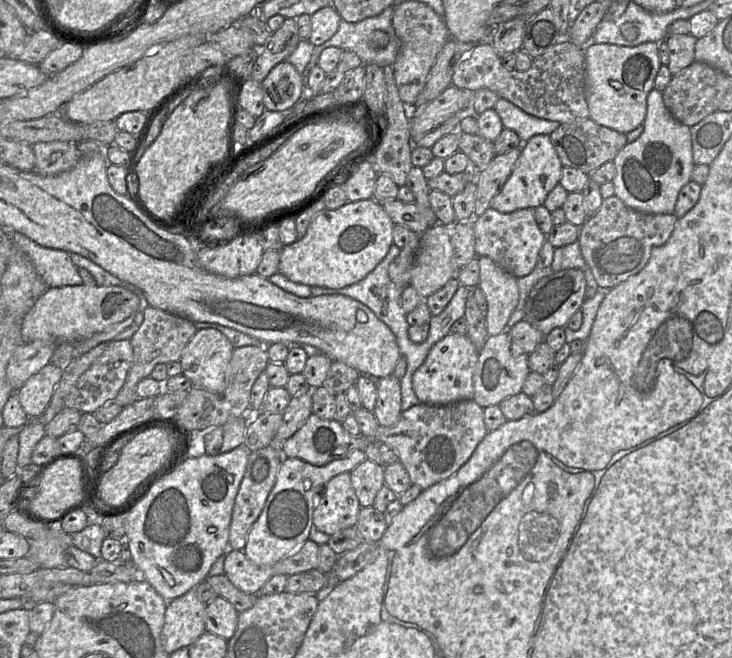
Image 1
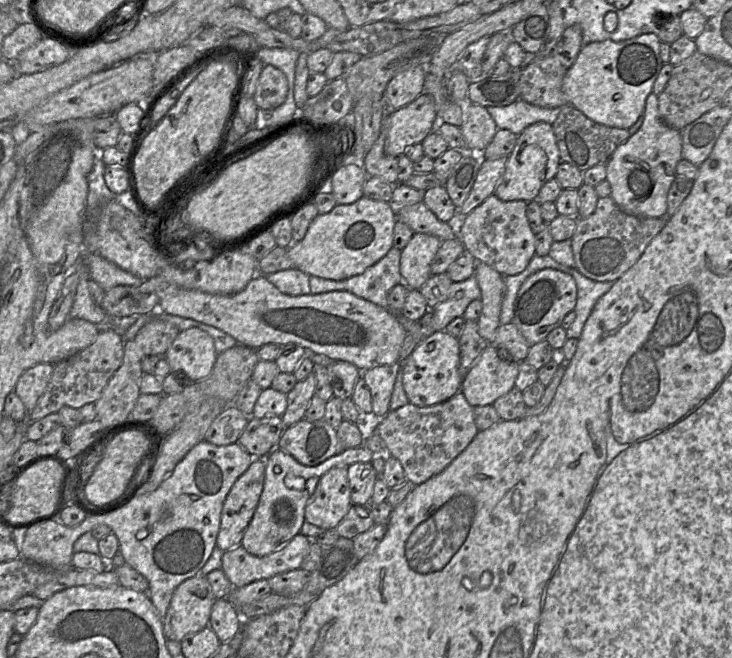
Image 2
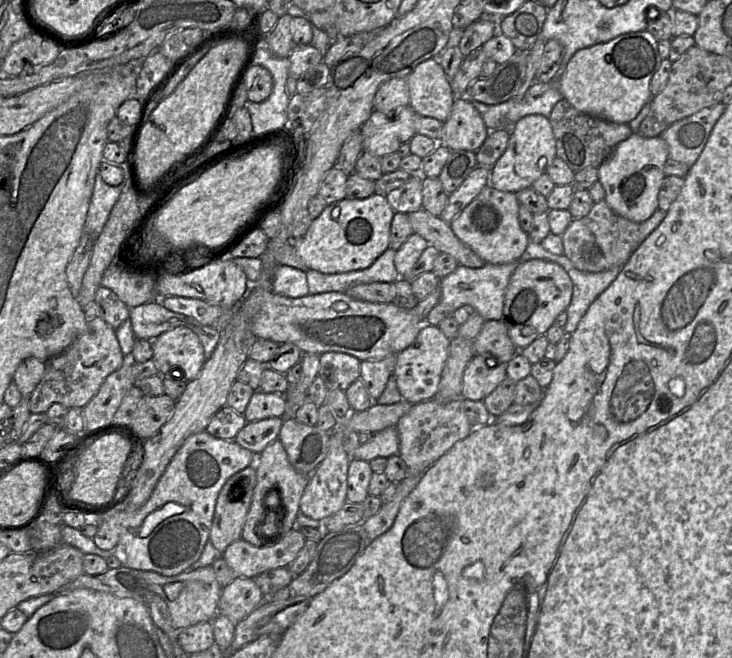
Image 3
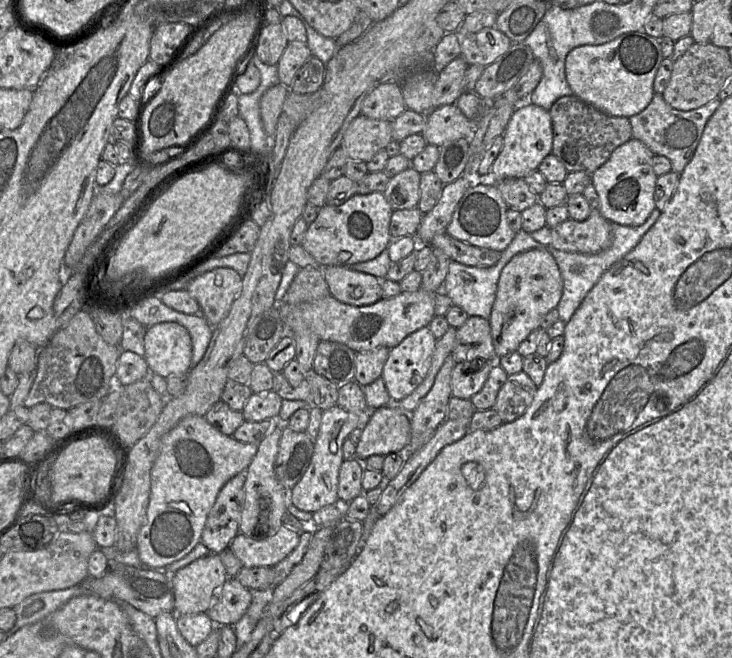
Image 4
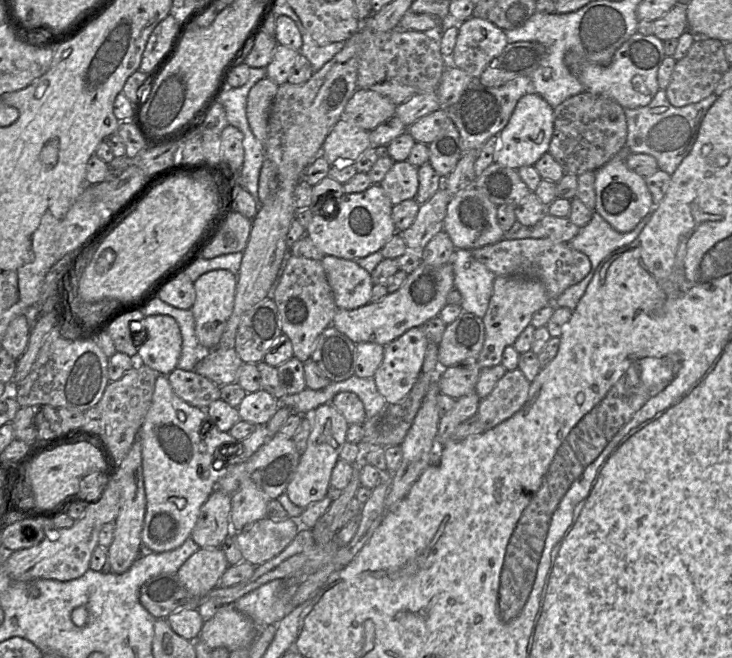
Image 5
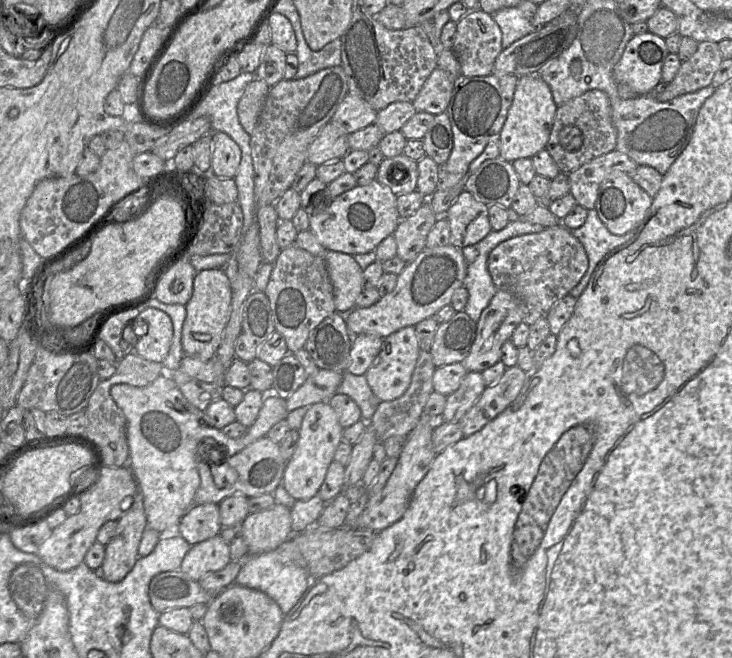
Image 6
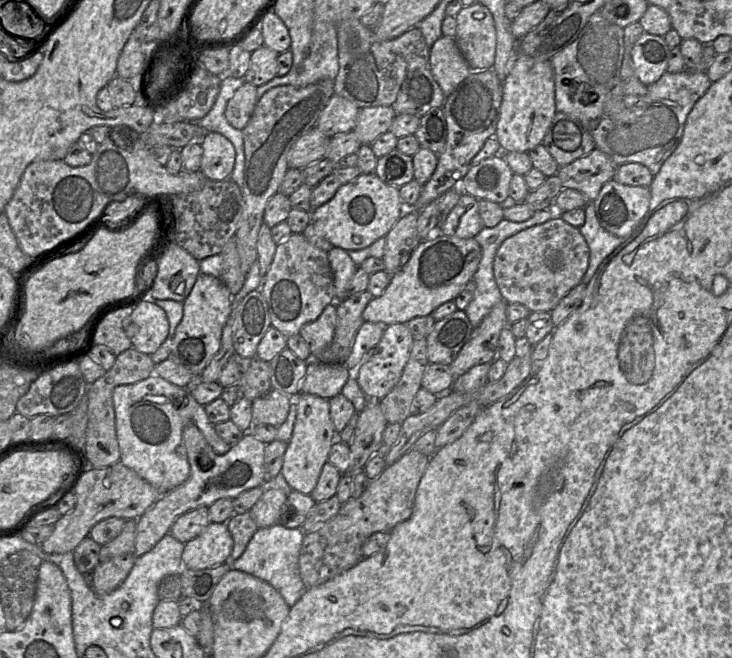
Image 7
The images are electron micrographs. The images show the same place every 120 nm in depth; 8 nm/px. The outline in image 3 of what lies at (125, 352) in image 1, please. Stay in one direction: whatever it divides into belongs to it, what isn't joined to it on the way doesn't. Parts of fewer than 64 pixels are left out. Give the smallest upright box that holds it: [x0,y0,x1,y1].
[29,315,124,414]

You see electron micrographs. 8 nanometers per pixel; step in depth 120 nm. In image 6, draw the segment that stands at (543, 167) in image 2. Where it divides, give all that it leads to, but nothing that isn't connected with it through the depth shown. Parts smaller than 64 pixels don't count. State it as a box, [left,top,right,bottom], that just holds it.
[499,74,557,163]

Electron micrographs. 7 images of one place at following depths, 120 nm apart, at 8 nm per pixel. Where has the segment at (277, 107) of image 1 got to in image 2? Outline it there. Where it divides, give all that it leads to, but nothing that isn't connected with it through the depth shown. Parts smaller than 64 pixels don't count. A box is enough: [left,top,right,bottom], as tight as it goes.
[253,65,288,109]

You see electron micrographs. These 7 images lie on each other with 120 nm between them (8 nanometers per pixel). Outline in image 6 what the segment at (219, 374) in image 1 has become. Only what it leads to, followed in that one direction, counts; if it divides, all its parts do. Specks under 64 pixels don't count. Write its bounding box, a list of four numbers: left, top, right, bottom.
[129,307,173,363]

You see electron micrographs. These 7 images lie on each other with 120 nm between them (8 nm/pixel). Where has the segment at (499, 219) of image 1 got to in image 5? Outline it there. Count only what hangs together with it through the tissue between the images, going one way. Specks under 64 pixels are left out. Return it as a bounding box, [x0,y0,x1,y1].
[444,185,505,250]

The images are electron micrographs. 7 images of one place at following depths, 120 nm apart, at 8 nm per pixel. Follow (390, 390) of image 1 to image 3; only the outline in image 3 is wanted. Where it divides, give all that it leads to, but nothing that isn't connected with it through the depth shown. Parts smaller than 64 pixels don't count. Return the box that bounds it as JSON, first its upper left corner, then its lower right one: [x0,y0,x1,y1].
[360,355,396,401]

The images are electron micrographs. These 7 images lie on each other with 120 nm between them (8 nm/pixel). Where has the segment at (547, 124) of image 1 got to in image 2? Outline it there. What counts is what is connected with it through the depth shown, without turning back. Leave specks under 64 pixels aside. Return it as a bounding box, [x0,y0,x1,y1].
[485,98,560,135]

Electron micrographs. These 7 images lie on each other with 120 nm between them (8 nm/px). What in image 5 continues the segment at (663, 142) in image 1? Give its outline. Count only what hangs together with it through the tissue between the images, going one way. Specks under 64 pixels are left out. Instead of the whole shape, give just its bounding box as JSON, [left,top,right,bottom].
[594,147,653,233]

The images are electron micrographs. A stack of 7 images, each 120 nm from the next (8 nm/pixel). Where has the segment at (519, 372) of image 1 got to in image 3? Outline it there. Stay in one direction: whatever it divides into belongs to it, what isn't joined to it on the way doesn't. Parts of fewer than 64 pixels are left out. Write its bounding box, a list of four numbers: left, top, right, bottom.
[462,354,507,400]

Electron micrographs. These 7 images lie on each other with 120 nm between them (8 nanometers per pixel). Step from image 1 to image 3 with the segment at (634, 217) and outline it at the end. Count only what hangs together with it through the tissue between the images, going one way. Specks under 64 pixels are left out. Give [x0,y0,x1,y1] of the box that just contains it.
[561,199,640,273]

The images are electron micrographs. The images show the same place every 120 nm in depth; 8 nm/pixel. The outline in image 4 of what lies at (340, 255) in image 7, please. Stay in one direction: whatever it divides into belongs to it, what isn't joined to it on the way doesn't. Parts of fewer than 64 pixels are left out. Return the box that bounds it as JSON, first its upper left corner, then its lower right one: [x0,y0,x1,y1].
[321,266,383,306]

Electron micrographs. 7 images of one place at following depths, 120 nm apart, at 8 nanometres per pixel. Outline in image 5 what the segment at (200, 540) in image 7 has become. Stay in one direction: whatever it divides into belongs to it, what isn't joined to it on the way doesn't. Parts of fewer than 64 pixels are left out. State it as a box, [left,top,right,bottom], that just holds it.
[177,547,229,596]

